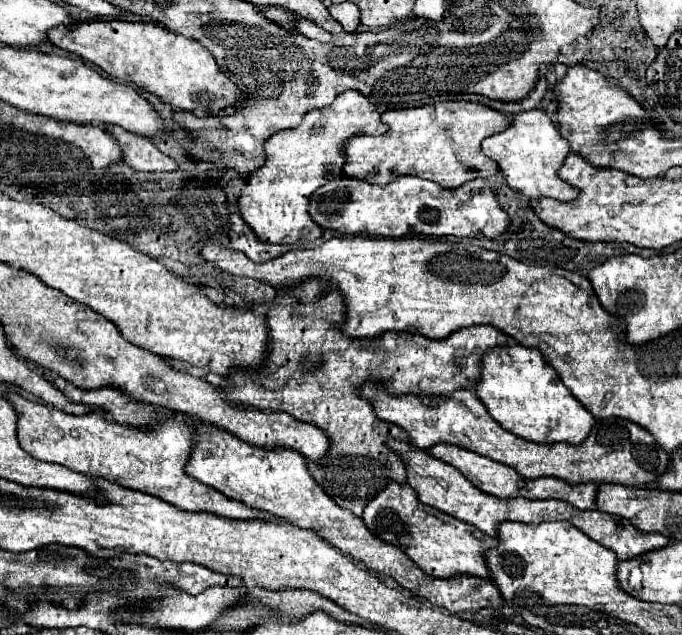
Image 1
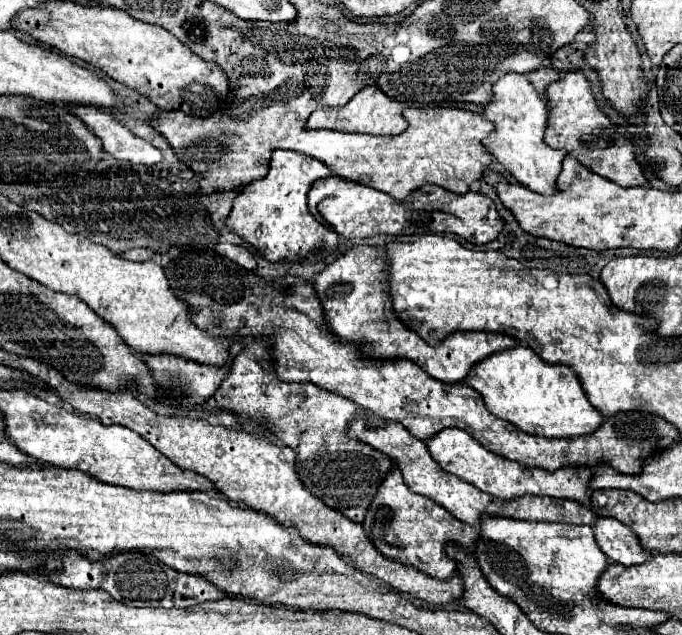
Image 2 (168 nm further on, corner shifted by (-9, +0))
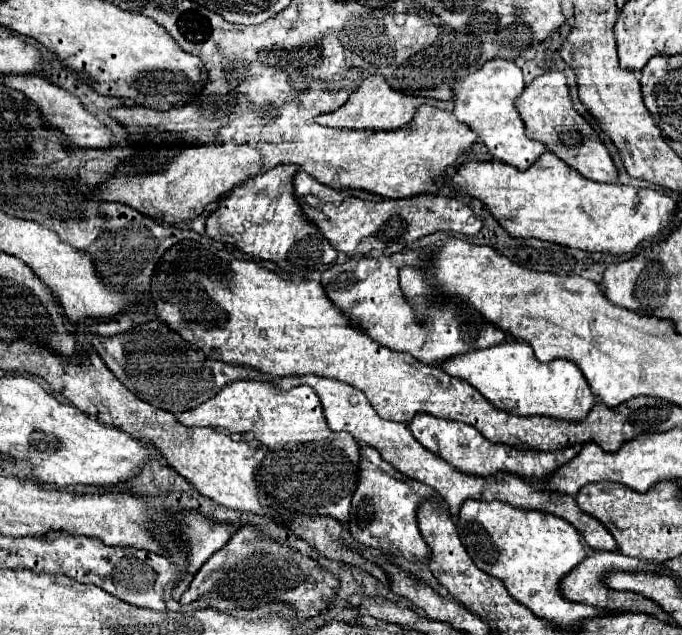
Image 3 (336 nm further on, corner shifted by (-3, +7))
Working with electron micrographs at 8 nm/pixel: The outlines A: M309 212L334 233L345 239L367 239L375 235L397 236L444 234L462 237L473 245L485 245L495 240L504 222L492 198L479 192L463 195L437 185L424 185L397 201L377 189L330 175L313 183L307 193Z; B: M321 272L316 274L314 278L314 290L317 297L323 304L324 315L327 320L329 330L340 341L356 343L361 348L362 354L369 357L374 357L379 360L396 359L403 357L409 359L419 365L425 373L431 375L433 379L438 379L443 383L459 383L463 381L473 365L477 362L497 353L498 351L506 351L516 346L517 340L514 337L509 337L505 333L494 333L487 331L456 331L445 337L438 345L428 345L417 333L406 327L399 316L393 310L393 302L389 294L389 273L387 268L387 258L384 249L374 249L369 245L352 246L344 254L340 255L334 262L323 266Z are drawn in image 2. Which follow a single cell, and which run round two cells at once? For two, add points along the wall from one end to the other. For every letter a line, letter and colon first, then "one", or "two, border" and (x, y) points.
A: one
B: one

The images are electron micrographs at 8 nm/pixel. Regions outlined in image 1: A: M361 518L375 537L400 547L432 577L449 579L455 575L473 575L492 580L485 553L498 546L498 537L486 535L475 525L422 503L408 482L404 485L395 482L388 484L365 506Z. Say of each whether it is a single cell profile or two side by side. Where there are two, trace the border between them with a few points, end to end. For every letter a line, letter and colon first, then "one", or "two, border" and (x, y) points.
A: one

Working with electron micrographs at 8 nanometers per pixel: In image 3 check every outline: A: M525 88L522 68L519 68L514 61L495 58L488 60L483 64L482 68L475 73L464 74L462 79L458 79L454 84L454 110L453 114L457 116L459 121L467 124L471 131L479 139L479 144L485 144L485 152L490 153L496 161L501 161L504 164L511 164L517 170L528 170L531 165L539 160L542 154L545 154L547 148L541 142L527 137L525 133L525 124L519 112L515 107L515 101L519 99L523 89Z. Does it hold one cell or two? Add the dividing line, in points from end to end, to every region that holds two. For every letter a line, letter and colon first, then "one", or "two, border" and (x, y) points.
A: one

